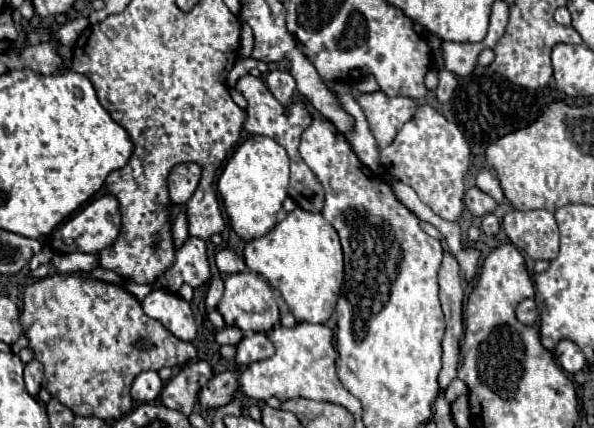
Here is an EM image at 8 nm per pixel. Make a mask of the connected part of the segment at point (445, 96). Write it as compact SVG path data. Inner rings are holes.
M442 69L438 79L440 79L440 83L438 83L438 89L436 89L436 97L438 97L440 103L448 103L452 99L452 93L454 93L456 85L458 85L456 77L454 77L454 73Z

